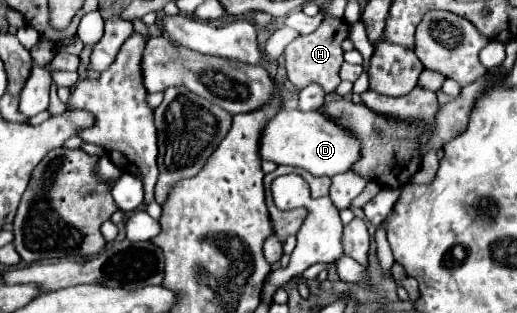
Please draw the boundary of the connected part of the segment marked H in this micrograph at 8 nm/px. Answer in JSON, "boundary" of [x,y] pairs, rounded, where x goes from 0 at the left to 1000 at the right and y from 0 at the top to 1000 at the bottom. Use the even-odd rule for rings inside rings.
{"boundary":[[[629,58],[621,83],[594,115],[571,121],[555,153],[551,153],[551,217],[555,217],[555,249],[574,275],[586,281],[602,262],[613,262],[629,294],[648,294],[652,268],[660,262],[656,249],[656,217],[660,217],[660,128],[667,128],[675,109],[675,89],[667,64],[652,58]]]}

